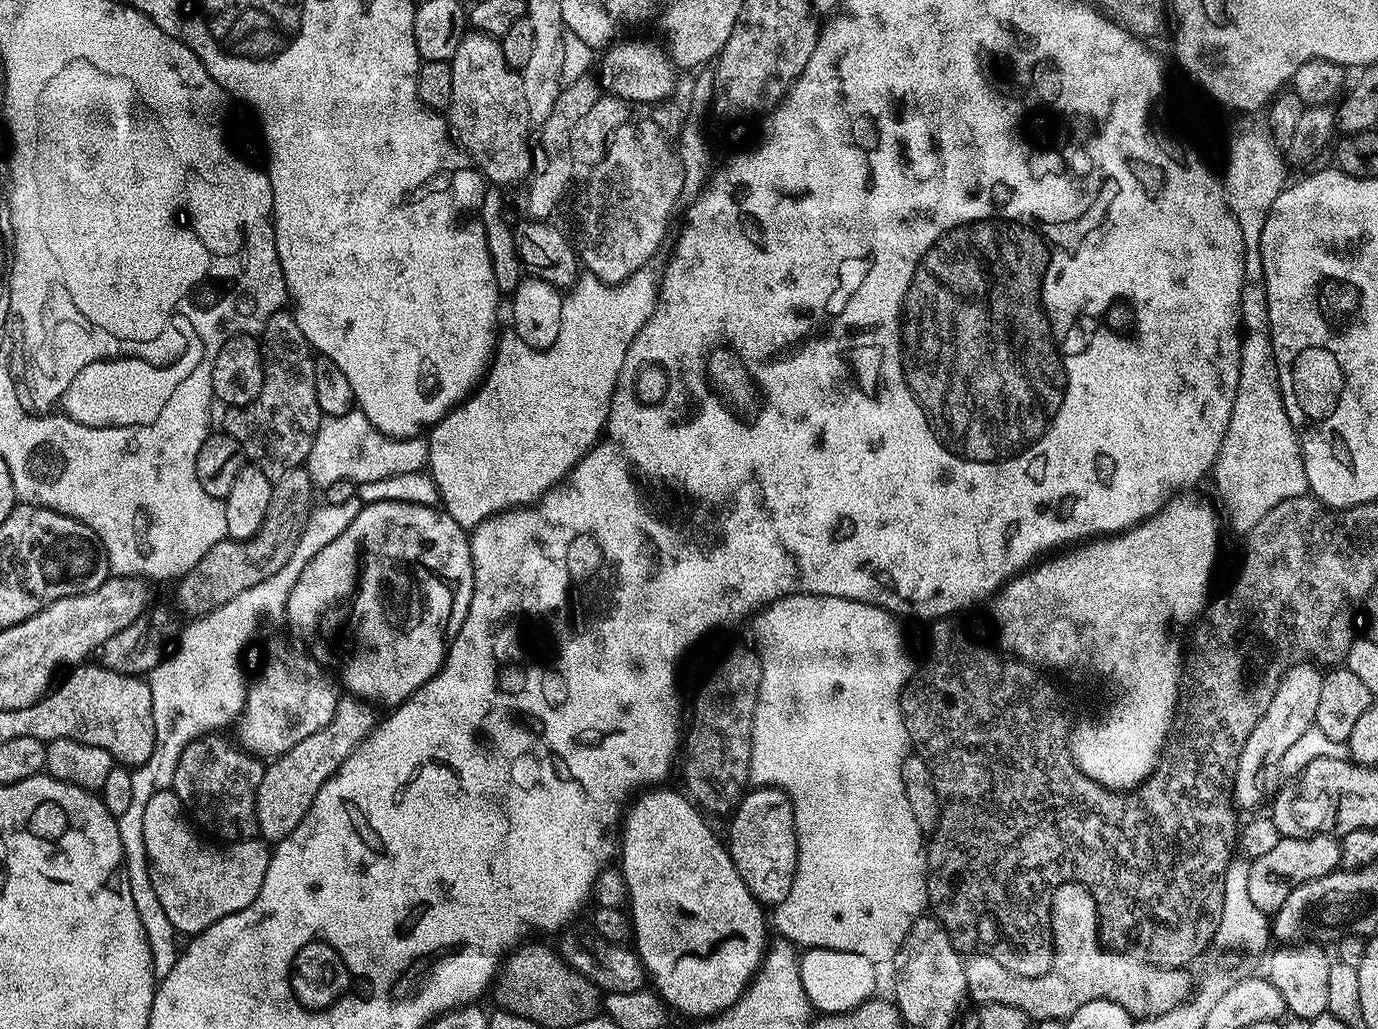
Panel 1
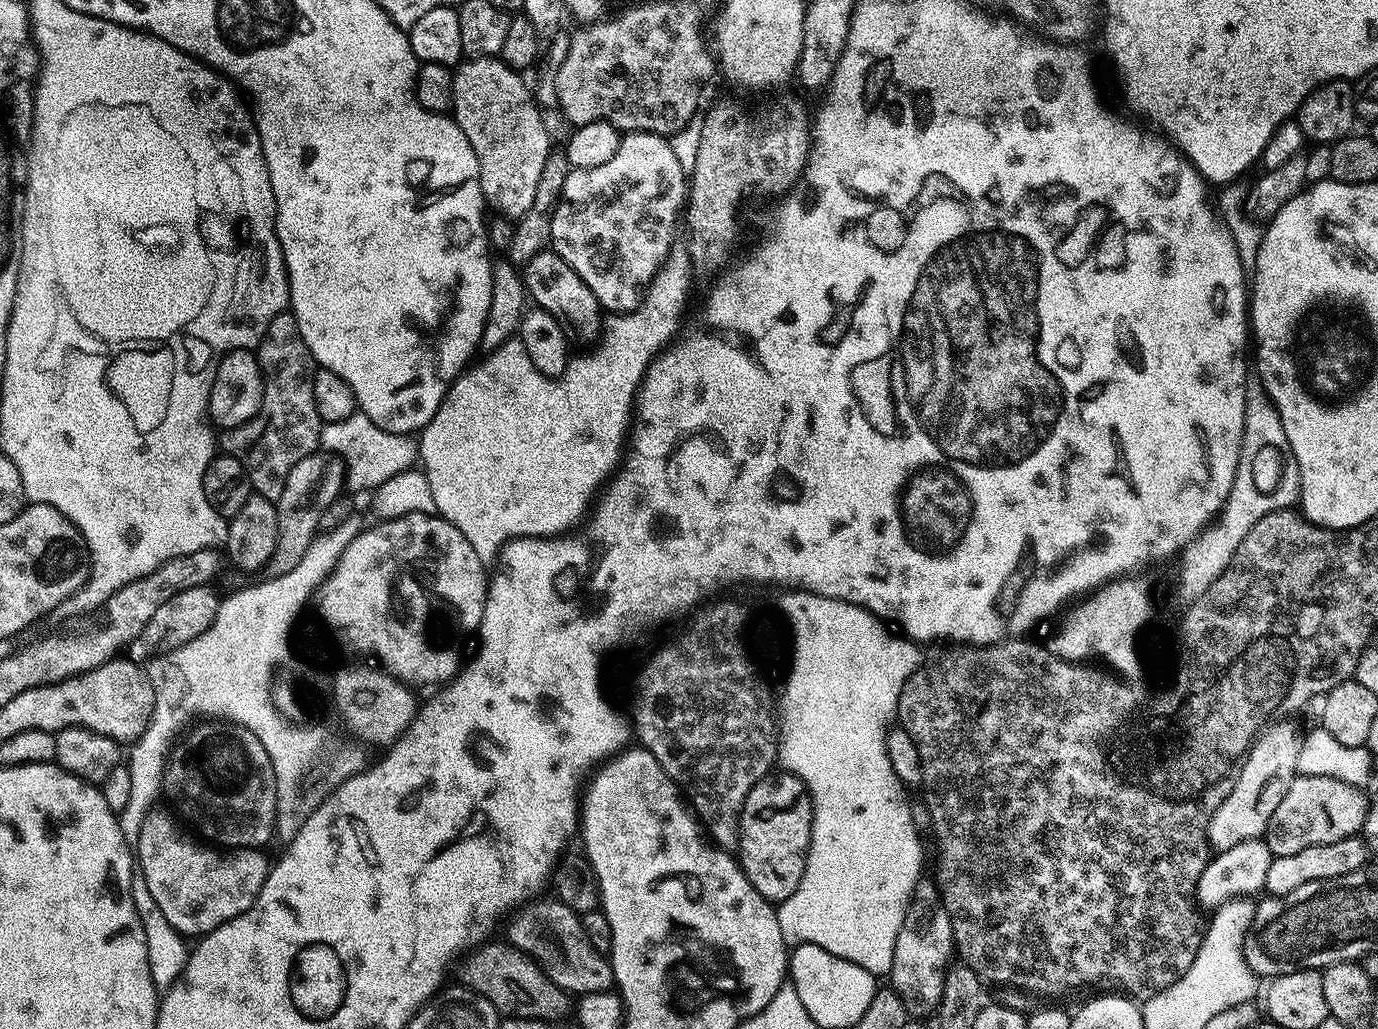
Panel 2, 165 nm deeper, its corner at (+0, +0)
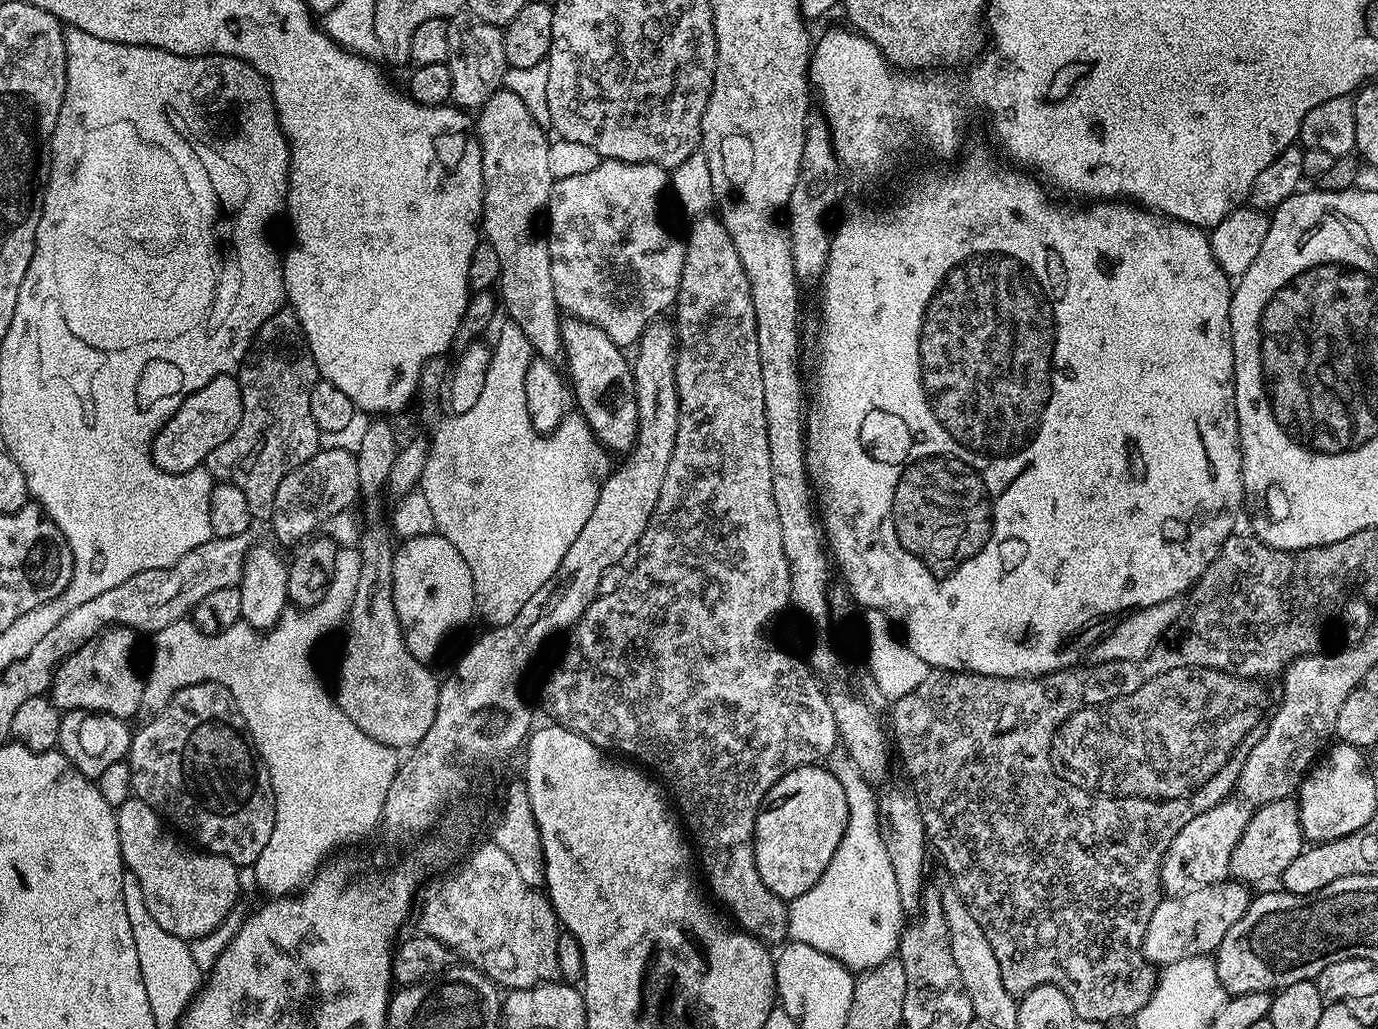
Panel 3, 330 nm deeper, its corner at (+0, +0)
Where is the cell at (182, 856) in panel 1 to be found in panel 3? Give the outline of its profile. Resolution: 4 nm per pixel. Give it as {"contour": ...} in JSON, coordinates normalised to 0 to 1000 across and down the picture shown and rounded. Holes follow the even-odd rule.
{"contour":[[[94,776],[83,786],[83,791],[91,845],[100,853],[103,873],[106,873],[106,884],[109,884],[112,896],[134,915],[152,908],[162,897],[176,871],[173,843],[163,832],[133,824],[121,809],[123,806],[116,790],[106,783],[106,779]]]}

